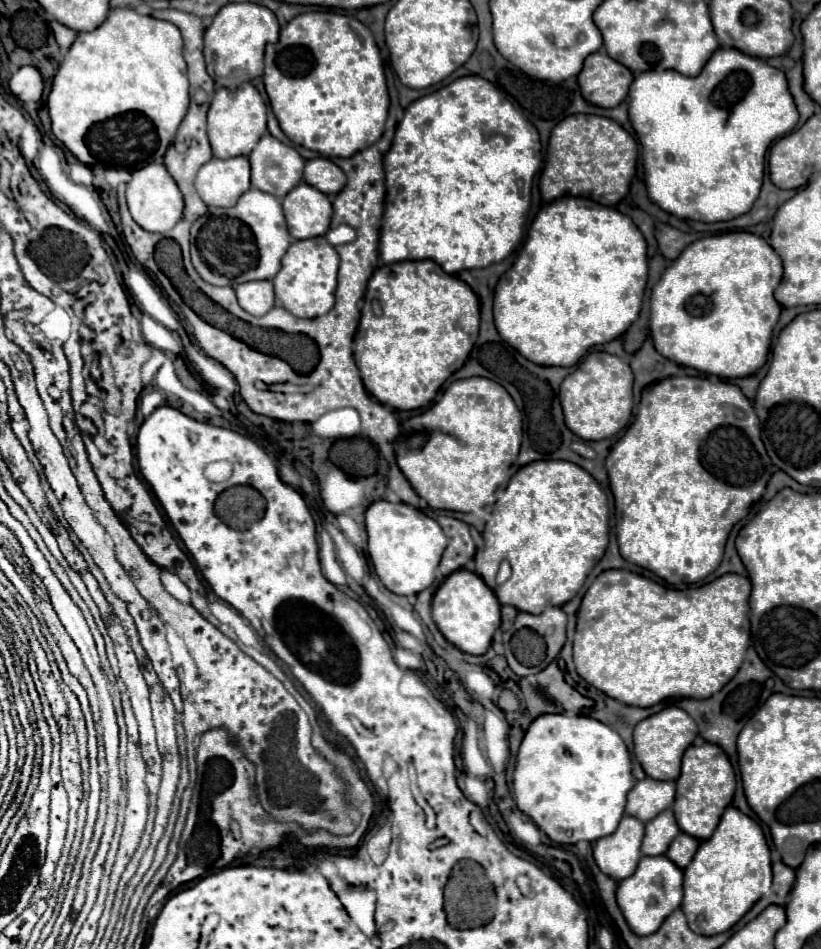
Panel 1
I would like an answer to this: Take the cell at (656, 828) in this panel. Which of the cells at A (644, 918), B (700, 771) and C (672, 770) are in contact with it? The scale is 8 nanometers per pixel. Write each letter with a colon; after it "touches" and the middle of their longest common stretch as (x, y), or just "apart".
A: touches (654, 855)
B: touches (675, 819)
C: apart

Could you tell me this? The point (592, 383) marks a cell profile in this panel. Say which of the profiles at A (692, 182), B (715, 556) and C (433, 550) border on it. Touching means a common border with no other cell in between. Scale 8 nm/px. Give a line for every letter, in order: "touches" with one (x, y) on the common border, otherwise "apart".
A: apart
B: touches (631, 418)
C: apart

